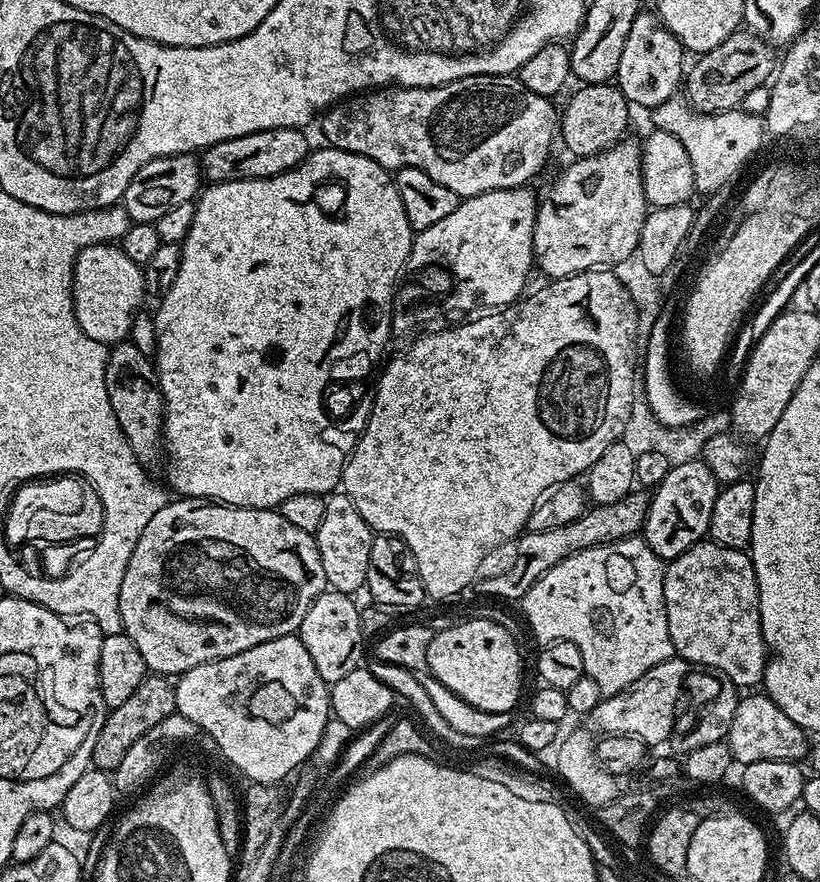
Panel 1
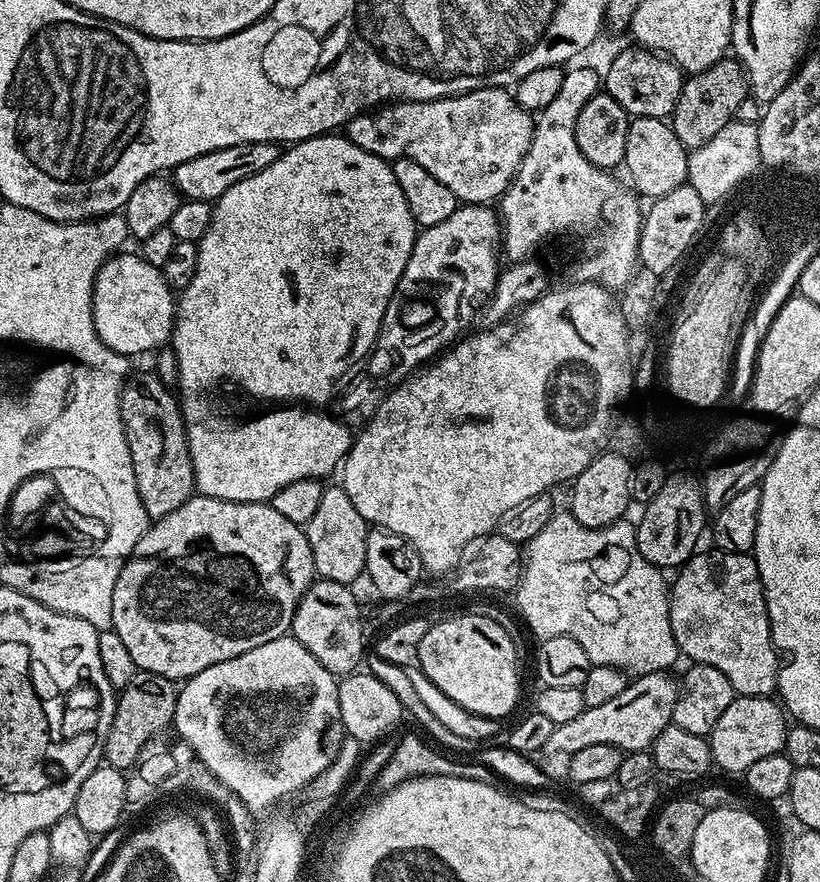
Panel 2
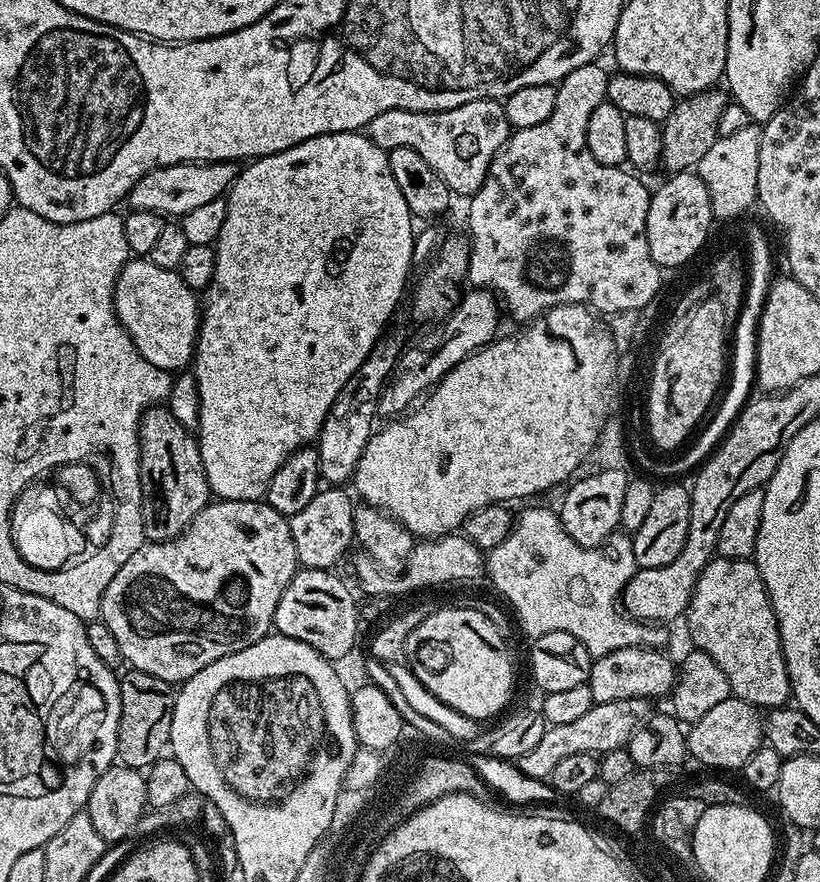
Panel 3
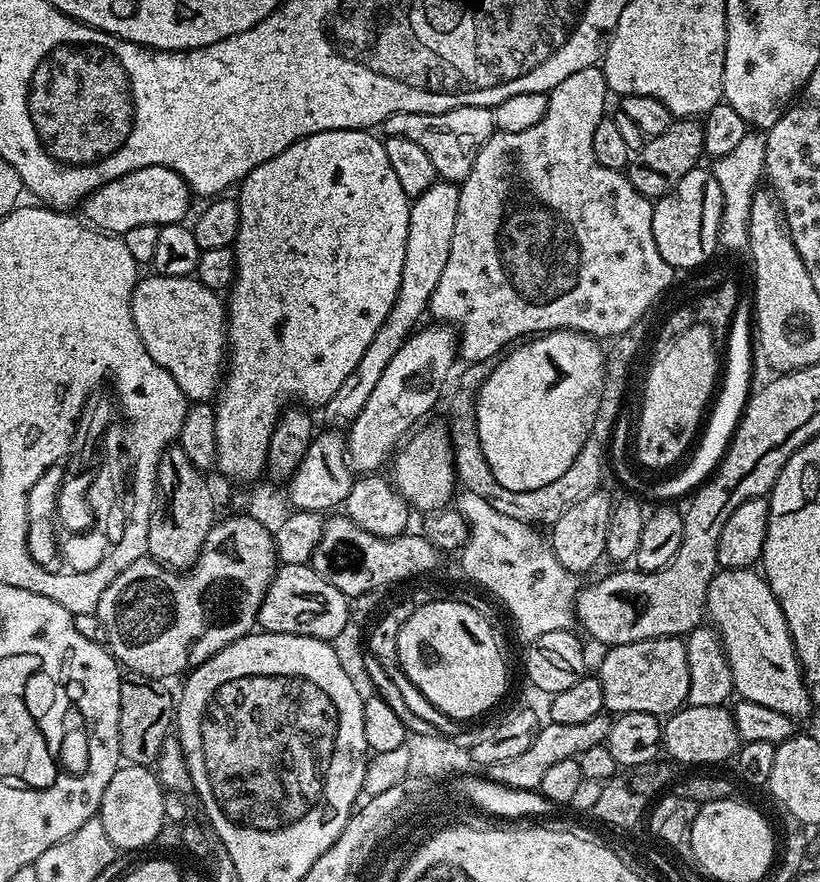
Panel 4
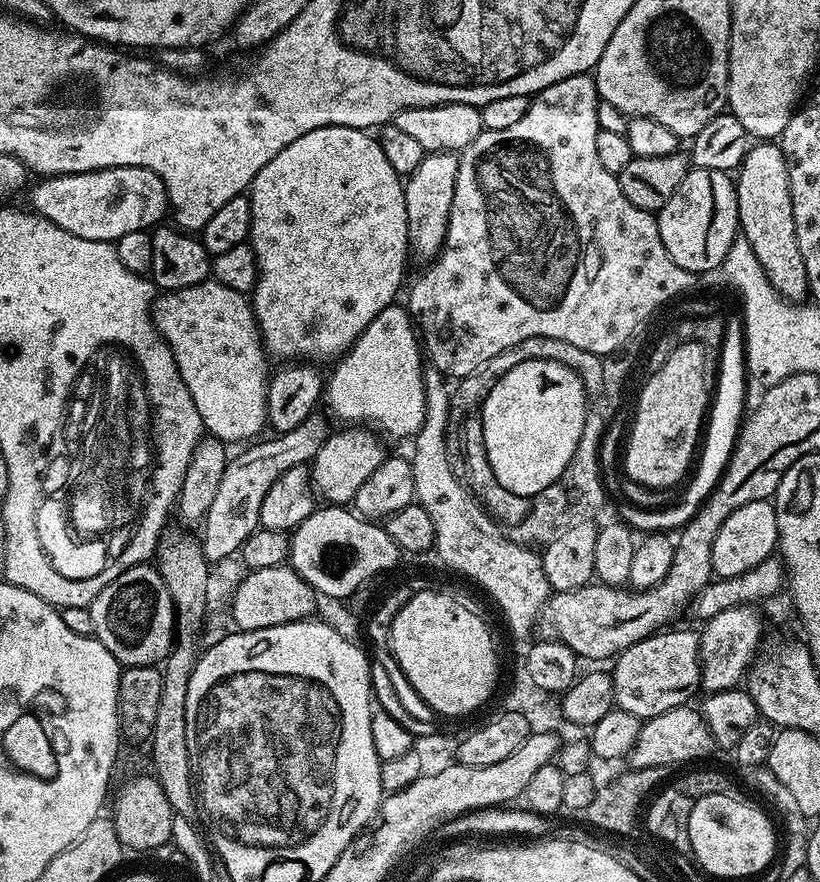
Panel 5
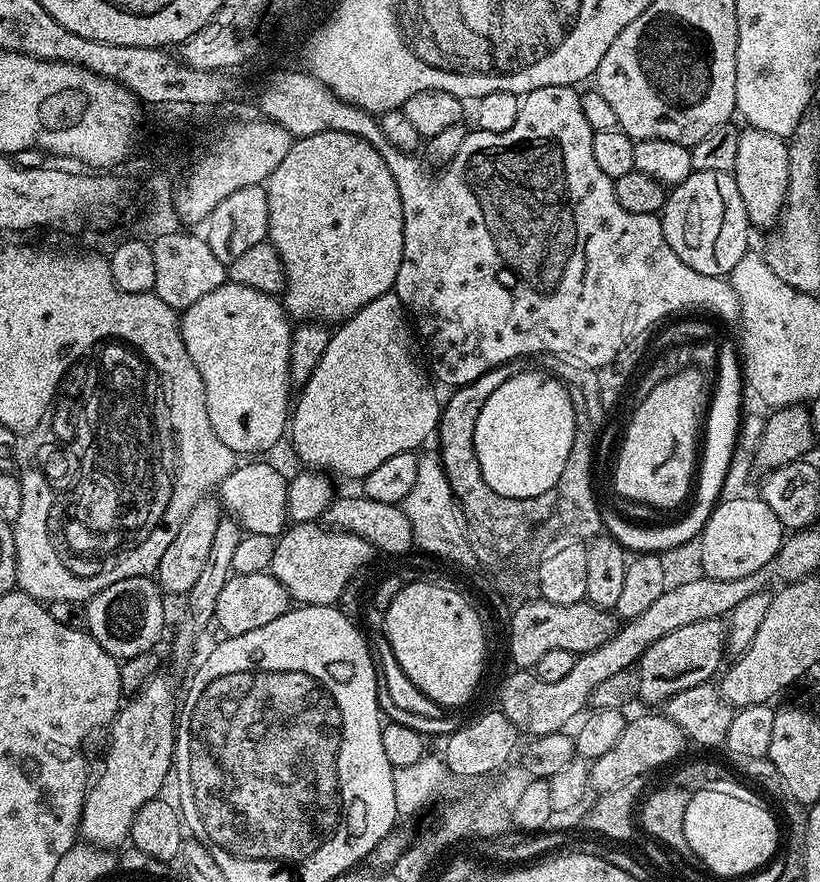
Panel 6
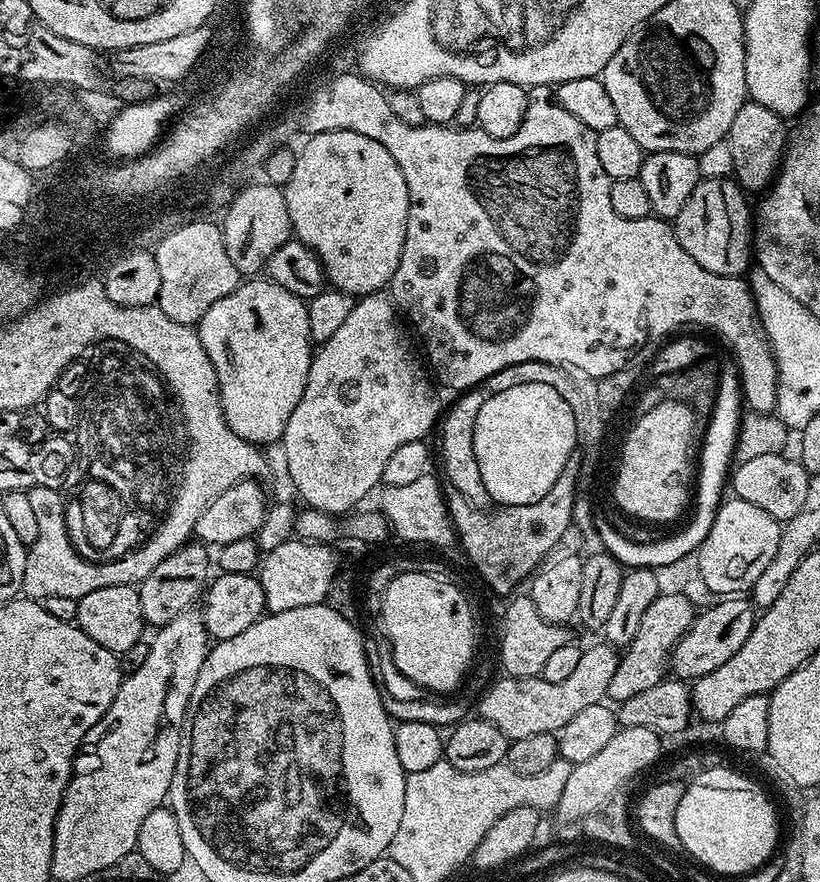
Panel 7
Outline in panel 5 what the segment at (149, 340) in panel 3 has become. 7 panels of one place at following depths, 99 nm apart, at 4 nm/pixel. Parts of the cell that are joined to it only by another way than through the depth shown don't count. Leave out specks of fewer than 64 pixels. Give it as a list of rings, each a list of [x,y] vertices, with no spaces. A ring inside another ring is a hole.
[[[209,278],[200,284],[179,288],[176,292],[164,292],[152,306],[152,321],[156,323],[161,338],[172,347],[178,372],[201,415],[203,431],[225,442],[255,441],[268,424],[266,394],[270,367],[267,364],[269,361],[266,359],[264,341],[260,338],[260,327],[252,313],[251,299],[245,293],[230,290],[230,286],[222,286]]]

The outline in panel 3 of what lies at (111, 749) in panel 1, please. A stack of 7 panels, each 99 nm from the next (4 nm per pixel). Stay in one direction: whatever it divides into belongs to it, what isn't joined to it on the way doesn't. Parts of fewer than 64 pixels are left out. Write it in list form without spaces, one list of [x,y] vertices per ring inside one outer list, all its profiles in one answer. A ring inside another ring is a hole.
[[[128,672],[119,677],[120,721],[116,754],[128,768],[147,770],[165,755],[169,747],[170,722],[174,718],[176,692],[152,672]]]

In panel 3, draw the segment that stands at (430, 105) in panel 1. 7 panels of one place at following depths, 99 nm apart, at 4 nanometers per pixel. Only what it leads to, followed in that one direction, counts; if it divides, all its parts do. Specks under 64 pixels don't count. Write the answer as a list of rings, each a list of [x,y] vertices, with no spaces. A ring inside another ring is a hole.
[[[475,100],[441,112],[386,110],[369,122],[366,135],[385,150],[418,150],[453,194],[470,198],[482,186],[492,160],[508,141],[510,125],[500,100]]]

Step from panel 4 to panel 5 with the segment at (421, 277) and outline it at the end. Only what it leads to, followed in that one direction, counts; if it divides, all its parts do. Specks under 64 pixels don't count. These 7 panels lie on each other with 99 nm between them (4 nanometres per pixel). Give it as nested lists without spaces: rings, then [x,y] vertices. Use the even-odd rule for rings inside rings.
[[[427,153],[421,165],[405,181],[408,245],[415,259],[418,257],[424,260],[423,262],[430,262],[439,255],[444,246],[450,206],[454,200],[458,164],[459,157],[455,153]],[[320,414],[307,416],[299,428],[273,435],[273,440],[257,439],[249,443],[245,452],[240,452],[229,459],[226,470],[222,474],[222,482],[214,494],[214,503],[202,522],[204,536],[199,537],[202,550],[206,554],[209,565],[216,566],[223,560],[235,557],[240,547],[260,527],[262,498],[266,498],[266,490],[278,482],[282,474],[291,468],[299,468],[313,461],[330,435],[330,427]]]

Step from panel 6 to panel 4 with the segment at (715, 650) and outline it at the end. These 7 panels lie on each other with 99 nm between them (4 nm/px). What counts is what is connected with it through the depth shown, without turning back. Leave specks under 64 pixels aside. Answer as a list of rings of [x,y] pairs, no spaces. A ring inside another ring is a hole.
[[[681,637],[613,644],[605,652],[608,653],[600,660],[598,675],[602,682],[602,702],[609,713],[637,712],[667,718],[685,707],[690,690],[690,666],[686,666],[686,646]]]

